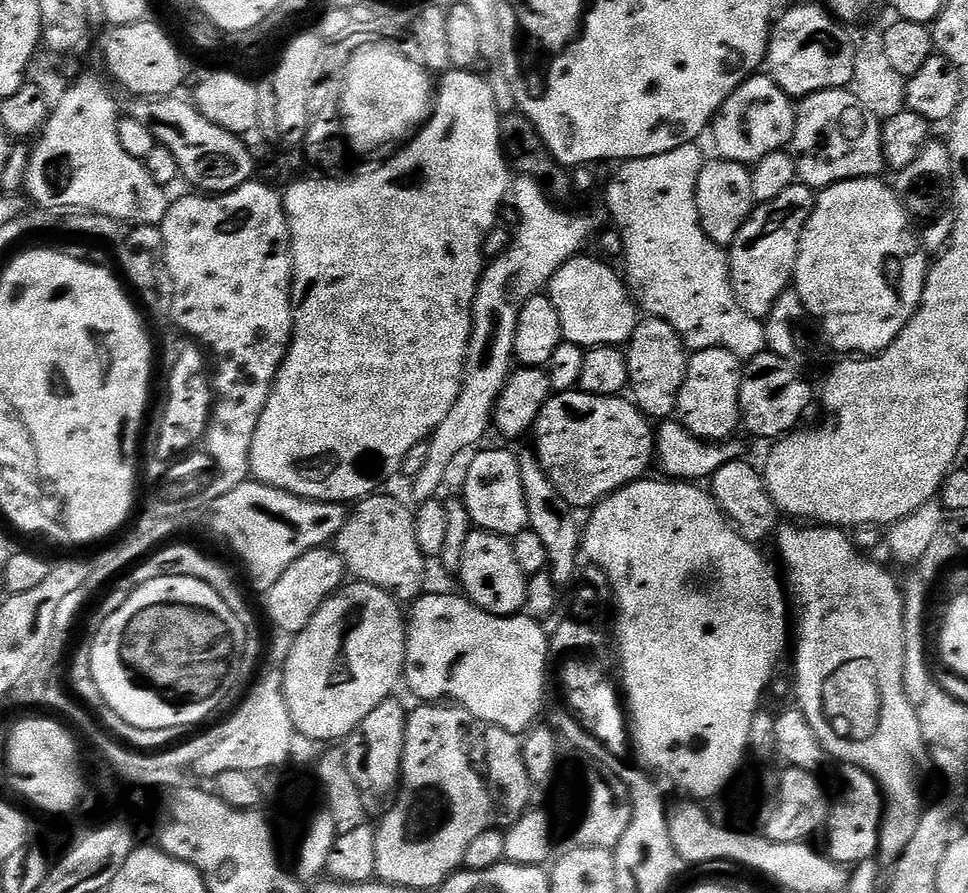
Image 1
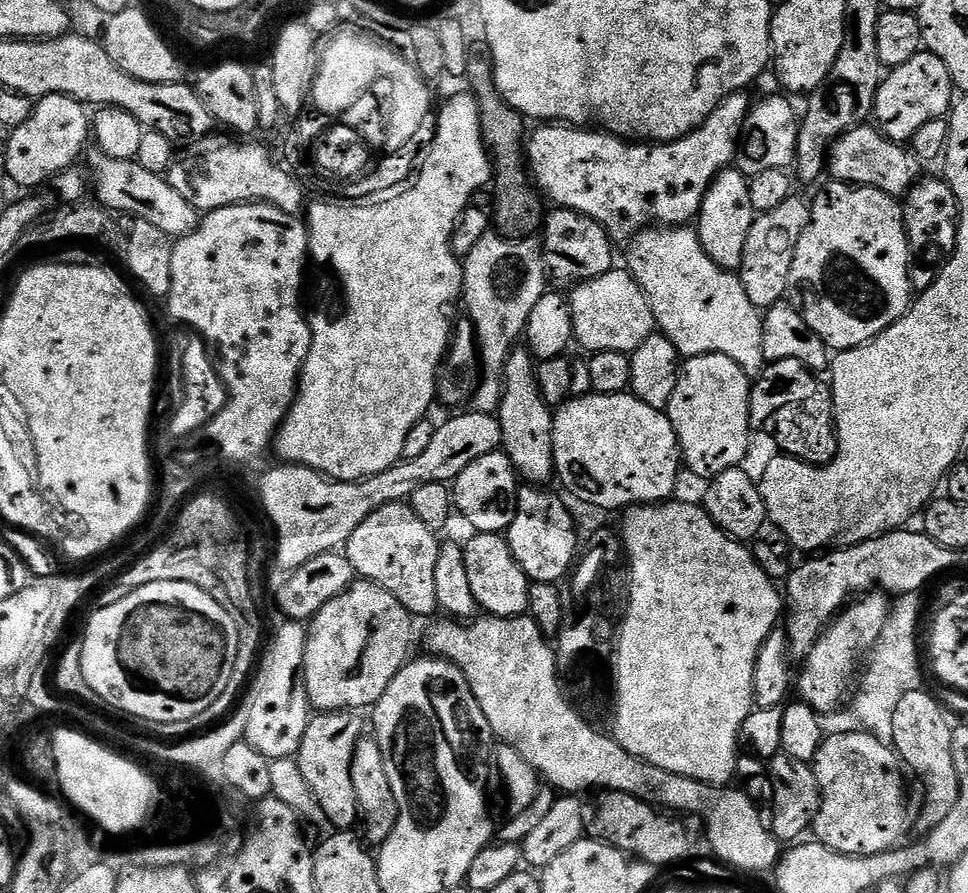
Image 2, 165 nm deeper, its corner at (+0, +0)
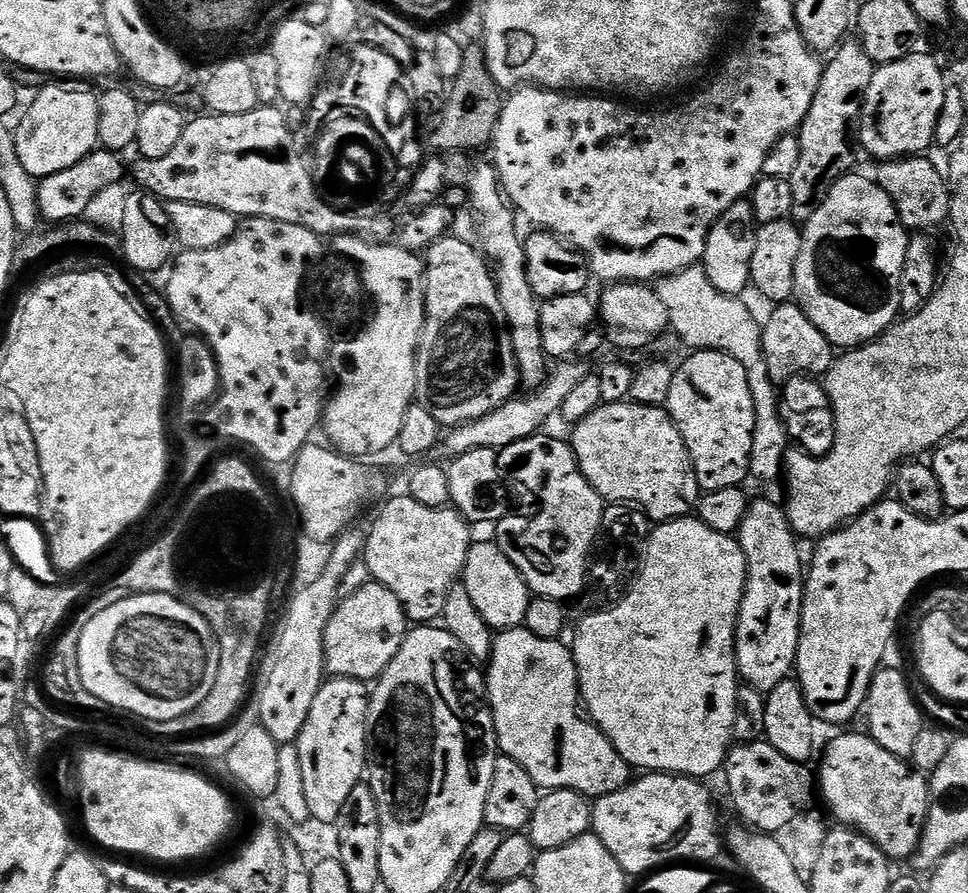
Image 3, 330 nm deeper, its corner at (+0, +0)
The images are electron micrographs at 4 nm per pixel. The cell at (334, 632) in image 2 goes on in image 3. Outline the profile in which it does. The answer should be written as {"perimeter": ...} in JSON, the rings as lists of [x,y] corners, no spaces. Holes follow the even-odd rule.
{"perimeter":[[[370,582],[358,590],[358,594],[350,594],[343,597],[337,603],[334,614],[324,631],[324,666],[329,677],[350,678],[351,680],[363,680],[375,682],[380,675],[394,662],[398,650],[402,650],[402,642],[408,637],[410,621],[408,615],[402,610],[402,602],[386,590],[386,586]]]}

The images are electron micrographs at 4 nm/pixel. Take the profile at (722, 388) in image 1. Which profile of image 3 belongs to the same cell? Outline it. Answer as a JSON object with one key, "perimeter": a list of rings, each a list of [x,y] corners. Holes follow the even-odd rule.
{"perimeter":[[[696,350],[691,355],[684,365],[676,368],[666,411],[686,442],[701,493],[741,487],[745,483],[743,480],[747,481],[750,476],[750,458],[754,446],[754,398],[746,378],[746,366],[742,366],[742,362],[727,352]]]}

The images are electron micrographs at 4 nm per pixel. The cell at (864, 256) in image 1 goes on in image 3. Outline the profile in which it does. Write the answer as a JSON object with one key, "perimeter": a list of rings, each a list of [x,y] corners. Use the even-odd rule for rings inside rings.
{"perimeter":[[[849,174],[843,176],[828,191],[822,206],[818,206],[814,218],[810,218],[807,224],[803,225],[802,250],[798,254],[798,266],[794,270],[795,303],[799,304],[800,309],[806,314],[806,318],[810,318],[810,322],[814,322],[814,326],[818,326],[818,330],[822,330],[824,337],[840,350],[859,348],[861,344],[866,344],[869,340],[876,339],[882,333],[887,332],[893,324],[897,323],[898,317],[901,315],[900,283],[904,277],[904,263],[906,262],[906,250],[908,249],[908,238],[910,235],[909,229],[905,228],[904,223],[900,220],[896,203],[876,185],[875,179],[868,177],[867,180],[864,176],[856,175]]]}

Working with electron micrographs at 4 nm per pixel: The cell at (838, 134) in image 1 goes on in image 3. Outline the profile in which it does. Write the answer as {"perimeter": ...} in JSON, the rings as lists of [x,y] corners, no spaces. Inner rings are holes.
{"perimeter":[[[927,155],[901,156],[898,160],[886,160],[875,165],[874,179],[890,199],[896,203],[904,227],[917,232],[932,232],[949,223],[952,214],[952,194],[945,173],[928,161]]]}

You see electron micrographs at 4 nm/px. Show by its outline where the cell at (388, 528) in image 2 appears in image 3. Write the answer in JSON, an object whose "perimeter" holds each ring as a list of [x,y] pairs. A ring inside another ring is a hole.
{"perimeter":[[[407,494],[387,500],[379,505],[380,513],[377,514],[372,529],[367,529],[362,562],[368,567],[369,577],[375,583],[386,586],[386,590],[390,590],[390,594],[394,594],[394,598],[402,602],[402,610],[413,625],[431,625],[443,617],[446,594],[450,594],[450,590],[461,579],[466,554],[474,543],[473,529],[451,506],[447,508],[422,506],[422,502],[414,502],[414,498]]]}

